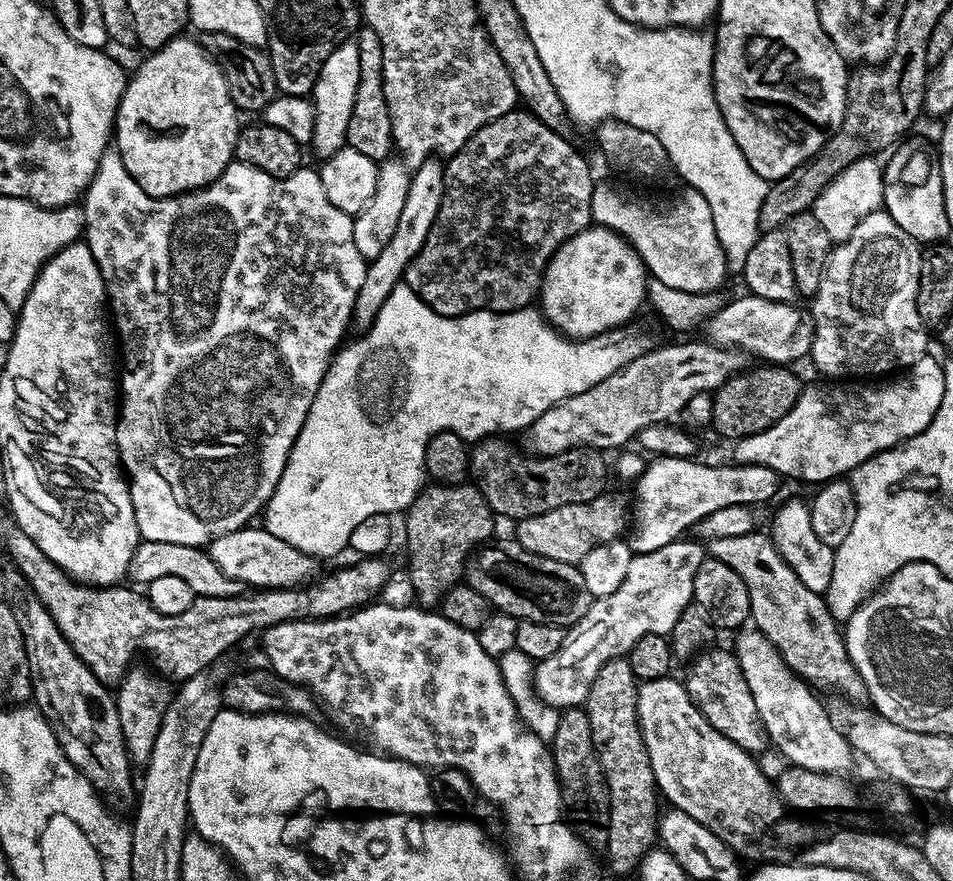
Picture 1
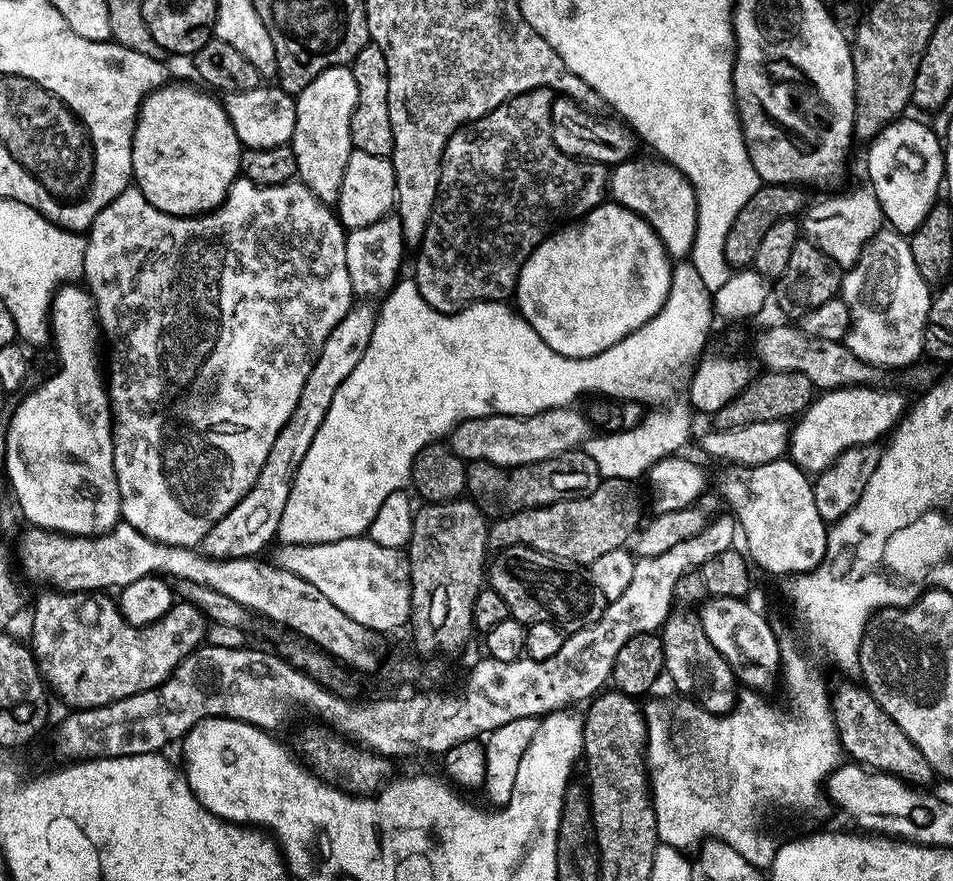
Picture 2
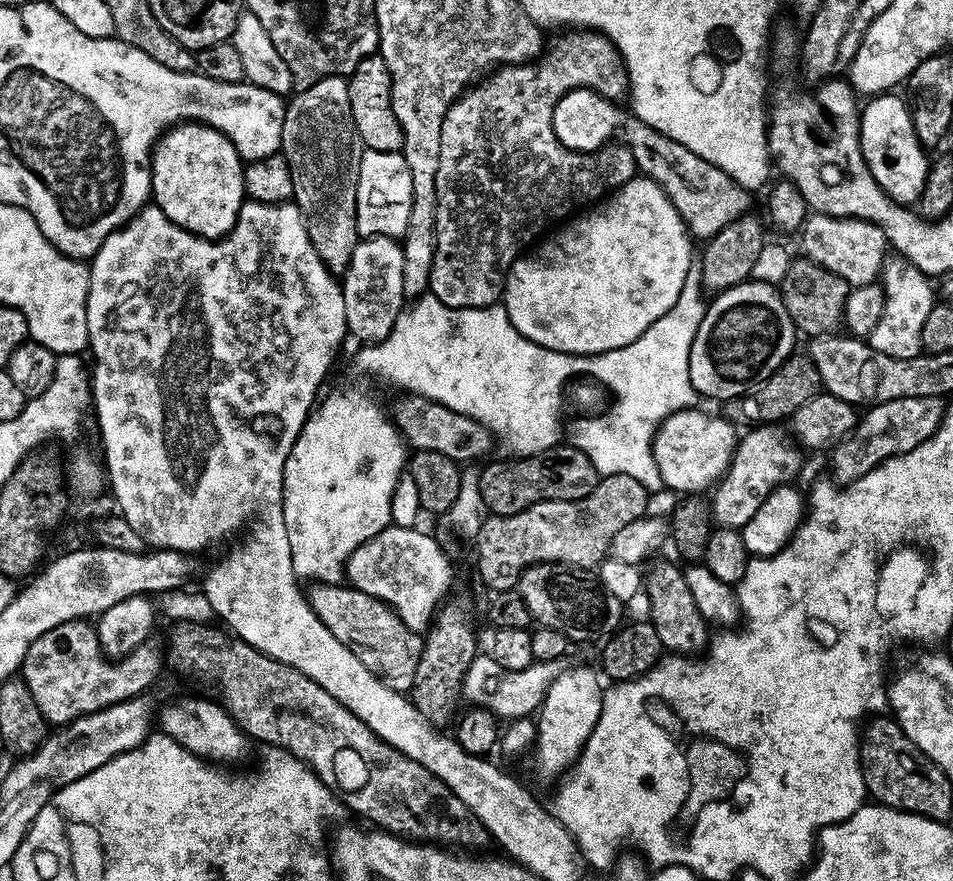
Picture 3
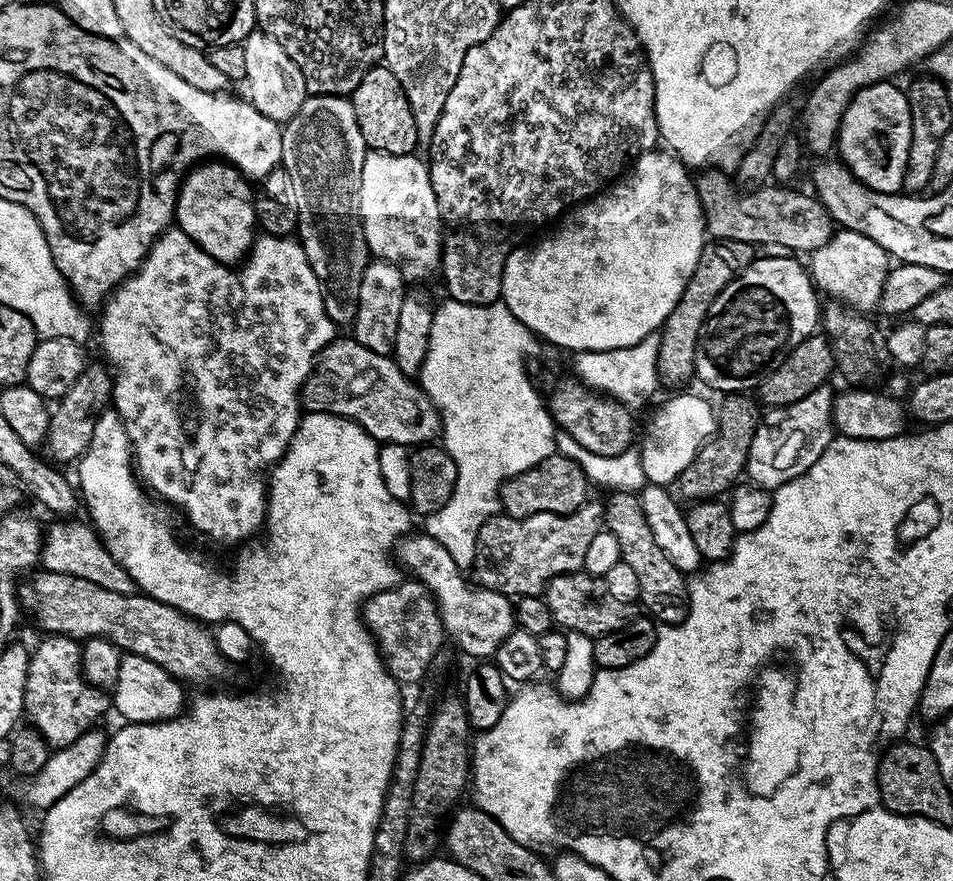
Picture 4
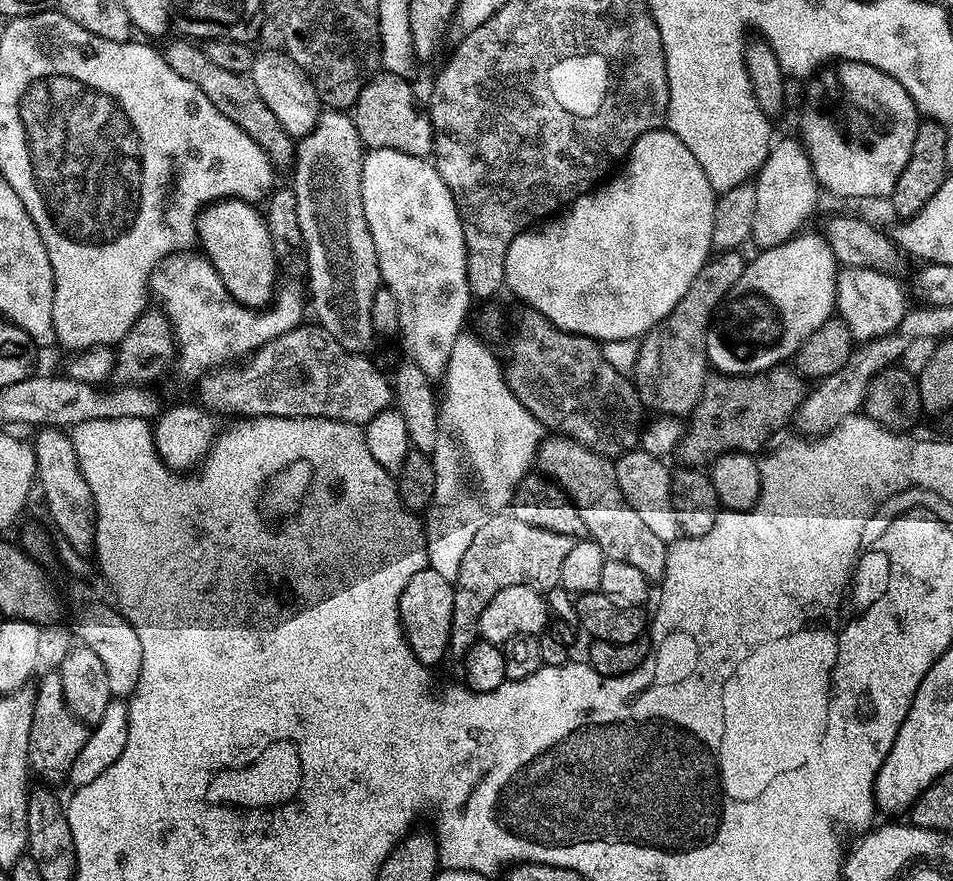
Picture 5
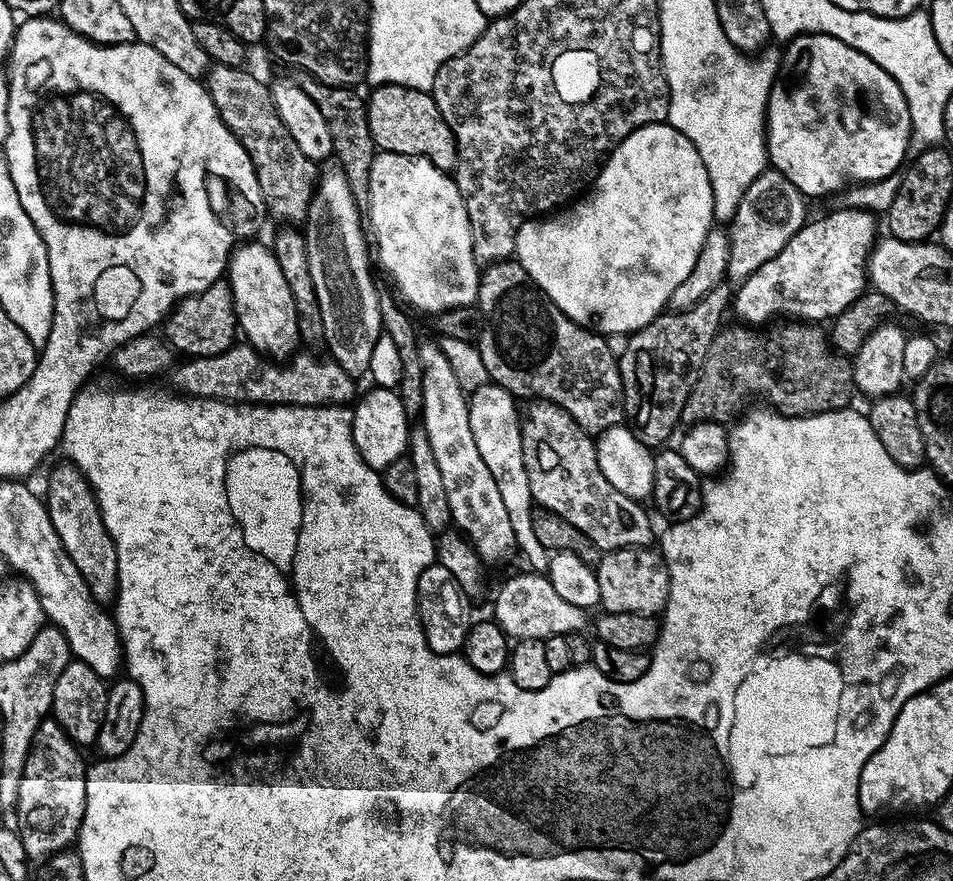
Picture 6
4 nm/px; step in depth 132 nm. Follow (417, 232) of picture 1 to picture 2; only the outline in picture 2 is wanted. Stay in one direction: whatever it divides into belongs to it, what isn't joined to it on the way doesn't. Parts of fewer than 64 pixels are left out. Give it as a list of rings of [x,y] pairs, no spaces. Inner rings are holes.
[[[353,303],[342,322],[330,330],[330,338],[322,342],[322,350],[306,378],[306,386],[302,386],[302,394],[298,394],[298,406],[294,406],[294,414],[290,414],[286,426],[278,430],[278,438],[274,438],[274,446],[270,446],[270,454],[266,454],[262,474],[258,474],[246,498],[242,498],[242,502],[238,502],[230,514],[218,518],[218,522],[214,522],[214,526],[200,539],[199,551],[209,560],[256,558],[271,540],[277,539],[276,531],[282,522],[282,510],[286,510],[286,498],[290,498],[298,466],[302,466],[302,458],[306,458],[306,450],[310,450],[310,442],[314,442],[314,434],[318,434],[318,426],[322,426],[322,418],[326,418],[326,410],[330,410],[330,402],[334,402],[338,386],[350,378],[362,354],[366,354],[366,346],[370,346],[370,338],[374,334],[377,311],[375,303]]]

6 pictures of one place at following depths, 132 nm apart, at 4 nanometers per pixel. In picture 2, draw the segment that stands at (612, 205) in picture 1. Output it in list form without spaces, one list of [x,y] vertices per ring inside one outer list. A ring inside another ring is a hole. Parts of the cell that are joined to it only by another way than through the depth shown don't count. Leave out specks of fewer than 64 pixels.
[[[629,158],[611,165],[608,191],[611,203],[621,204],[638,214],[655,230],[669,257],[684,258],[691,253],[698,226],[698,206],[694,186],[674,165],[663,158],[636,160]],[[680,256],[680,257],[676,257]]]

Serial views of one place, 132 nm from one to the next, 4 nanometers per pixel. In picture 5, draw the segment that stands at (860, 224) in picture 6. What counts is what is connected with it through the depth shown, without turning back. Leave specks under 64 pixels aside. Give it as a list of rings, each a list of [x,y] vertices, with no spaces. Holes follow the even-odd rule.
[[[808,232],[805,236],[796,234],[791,239],[785,241],[784,244],[775,245],[772,248],[766,248],[757,251],[756,257],[749,259],[744,265],[744,273],[742,278],[738,278],[738,282],[734,282],[734,286],[730,289],[724,300],[712,313],[712,318],[708,322],[706,330],[706,338],[704,339],[704,349],[706,350],[706,358],[713,373],[721,376],[753,376],[759,372],[765,372],[771,368],[783,365],[785,362],[791,361],[796,355],[798,346],[802,346],[802,342],[806,342],[806,338],[810,338],[810,334],[814,334],[814,330],[818,330],[818,326],[822,326],[822,322],[826,322],[828,317],[833,315],[836,307],[836,277],[838,275],[838,265],[834,254],[830,250],[830,246],[824,241],[823,235]]]

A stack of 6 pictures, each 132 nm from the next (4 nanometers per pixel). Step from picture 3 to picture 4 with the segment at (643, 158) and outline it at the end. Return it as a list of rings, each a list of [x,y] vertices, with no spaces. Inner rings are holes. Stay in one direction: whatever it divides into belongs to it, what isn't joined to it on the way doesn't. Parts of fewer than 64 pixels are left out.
[[[724,170],[701,171],[694,183],[698,202],[704,211],[704,227],[712,240],[737,240],[753,246],[778,243],[788,246],[793,254],[811,254],[826,246],[828,239],[834,235],[832,215],[815,195],[791,192],[793,189],[788,186],[741,190]]]

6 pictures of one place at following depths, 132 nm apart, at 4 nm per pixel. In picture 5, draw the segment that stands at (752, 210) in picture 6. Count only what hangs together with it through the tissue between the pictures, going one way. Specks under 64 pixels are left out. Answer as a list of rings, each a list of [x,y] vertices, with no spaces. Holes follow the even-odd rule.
[[[780,137],[769,147],[768,155],[757,169],[753,181],[755,208],[750,240],[763,250],[784,244],[794,236],[804,220],[813,212],[820,187],[813,174],[812,164],[797,137]]]

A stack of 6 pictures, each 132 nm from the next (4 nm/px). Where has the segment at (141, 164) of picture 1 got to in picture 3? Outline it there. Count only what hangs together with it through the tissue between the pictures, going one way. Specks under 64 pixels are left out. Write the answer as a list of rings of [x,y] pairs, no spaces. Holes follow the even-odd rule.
[[[181,122],[169,127],[156,142],[152,149],[152,195],[155,207],[170,218],[172,224],[194,233],[195,236],[205,236],[207,240],[218,240],[228,235],[236,225],[240,207],[246,203],[244,191],[244,166],[238,150],[230,142],[228,136],[223,136],[209,124]]]

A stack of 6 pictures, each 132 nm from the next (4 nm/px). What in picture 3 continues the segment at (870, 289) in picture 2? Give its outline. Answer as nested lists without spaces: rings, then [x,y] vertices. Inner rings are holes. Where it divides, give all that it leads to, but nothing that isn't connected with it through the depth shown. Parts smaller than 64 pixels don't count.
[[[885,259],[882,269],[884,309],[882,316],[878,318],[878,326],[874,326],[874,330],[866,339],[871,348],[882,354],[890,354],[890,358],[914,358],[922,351],[922,326],[934,303],[933,281],[919,272],[910,261],[895,259]]]

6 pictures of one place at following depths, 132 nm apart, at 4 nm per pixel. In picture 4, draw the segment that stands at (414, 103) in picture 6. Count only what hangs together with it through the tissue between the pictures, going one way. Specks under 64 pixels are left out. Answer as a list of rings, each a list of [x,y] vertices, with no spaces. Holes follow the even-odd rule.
[[[386,66],[370,69],[358,82],[350,97],[358,129],[362,132],[367,147],[373,152],[385,152],[395,156],[411,156],[417,151],[418,130],[410,102],[394,74]]]

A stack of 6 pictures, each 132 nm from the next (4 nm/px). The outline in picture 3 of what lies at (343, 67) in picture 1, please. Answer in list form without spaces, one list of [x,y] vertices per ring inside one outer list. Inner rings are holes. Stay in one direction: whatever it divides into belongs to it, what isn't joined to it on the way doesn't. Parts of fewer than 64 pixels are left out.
[[[341,76],[323,79],[310,88],[299,91],[292,102],[287,103],[282,124],[281,155],[290,166],[290,178],[294,178],[294,203],[304,216],[304,225],[318,250],[318,256],[340,278],[348,271],[348,263],[358,243],[356,234],[356,199],[358,198],[358,174],[360,158],[364,151],[350,113],[347,81]]]

